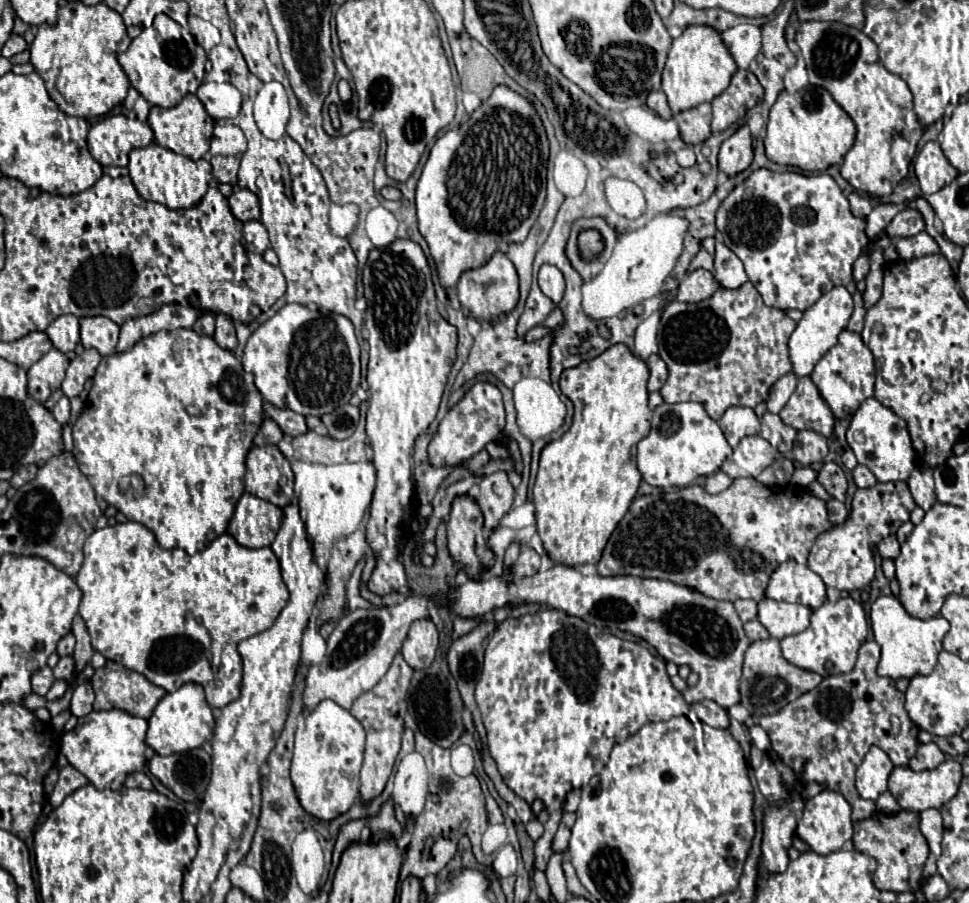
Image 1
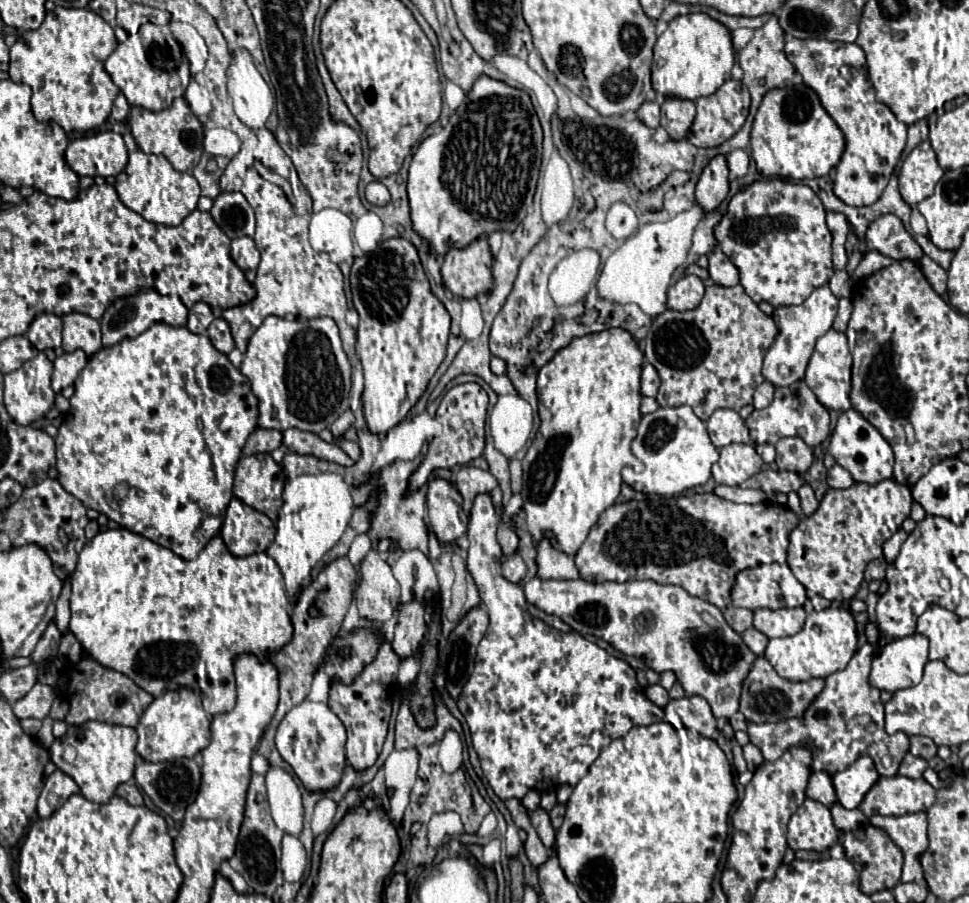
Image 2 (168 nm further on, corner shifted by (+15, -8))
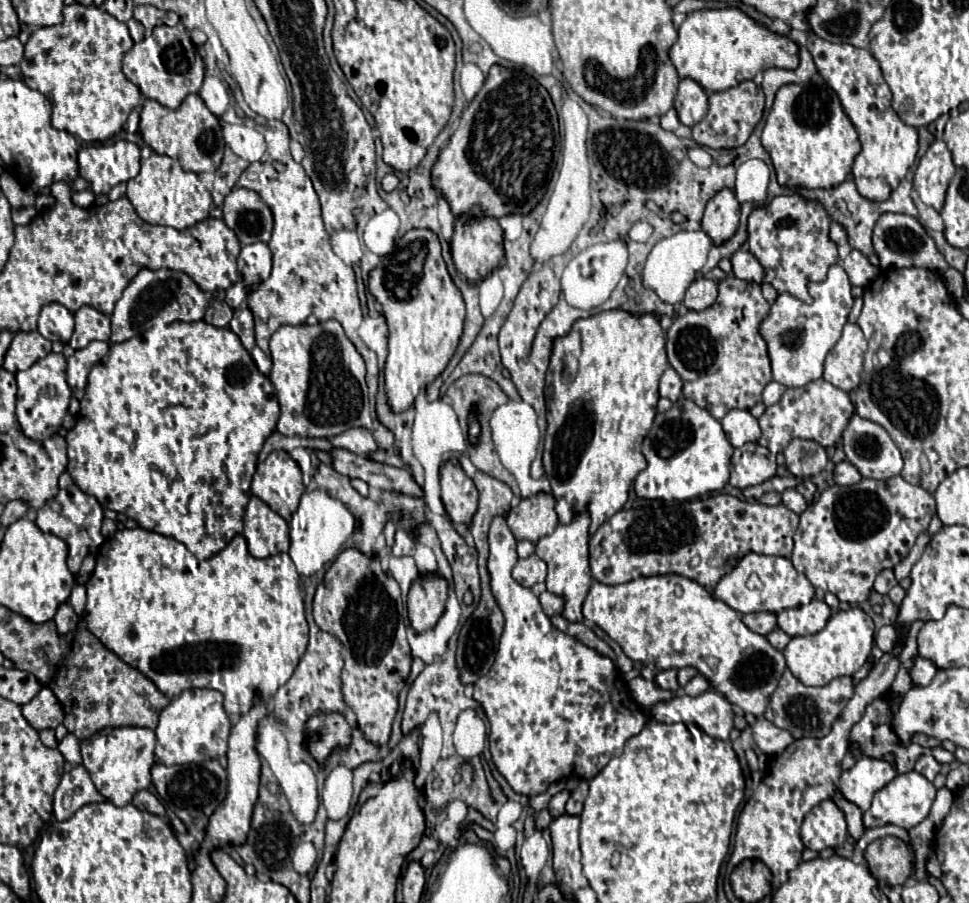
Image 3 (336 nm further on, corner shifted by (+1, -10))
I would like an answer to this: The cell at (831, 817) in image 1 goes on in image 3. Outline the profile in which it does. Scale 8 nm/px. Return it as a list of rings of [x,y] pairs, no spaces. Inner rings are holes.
[[[833,800],[817,804],[801,824],[801,840],[805,848],[821,852],[825,848],[837,848],[845,842],[847,824],[843,812]]]

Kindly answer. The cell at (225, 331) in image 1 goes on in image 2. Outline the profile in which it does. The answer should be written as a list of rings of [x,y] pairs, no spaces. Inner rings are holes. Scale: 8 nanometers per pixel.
[[[215,318],[215,320],[211,322],[207,334],[209,334],[211,344],[213,344],[219,352],[229,354],[229,352],[235,348],[235,342],[233,342],[233,338],[231,338],[231,332],[229,332],[229,326],[227,326],[225,320]]]

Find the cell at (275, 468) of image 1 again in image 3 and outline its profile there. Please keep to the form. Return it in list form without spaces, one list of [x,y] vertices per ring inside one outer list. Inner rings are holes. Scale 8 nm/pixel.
[[[285,450],[271,452],[267,460],[257,466],[251,492],[289,522],[305,492],[299,464],[295,464]]]

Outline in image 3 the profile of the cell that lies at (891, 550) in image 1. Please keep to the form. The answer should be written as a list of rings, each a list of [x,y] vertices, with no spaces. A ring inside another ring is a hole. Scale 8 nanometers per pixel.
[[[883,570],[883,572],[879,572],[873,590],[877,590],[879,594],[887,594],[895,584],[897,584],[897,580],[893,576],[893,570]]]

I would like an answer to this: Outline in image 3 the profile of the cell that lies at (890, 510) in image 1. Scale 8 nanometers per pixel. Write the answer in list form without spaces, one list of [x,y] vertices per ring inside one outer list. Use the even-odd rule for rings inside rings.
[[[893,476],[889,480],[863,478],[859,484],[853,486],[829,486],[801,514],[801,522],[795,532],[795,548],[791,562],[797,570],[799,564],[803,566],[803,574],[815,588],[833,592],[841,602],[865,602],[871,594],[875,576],[885,568],[893,568],[909,554],[917,536],[927,530],[933,514],[935,498],[921,486],[913,486],[901,476]]]

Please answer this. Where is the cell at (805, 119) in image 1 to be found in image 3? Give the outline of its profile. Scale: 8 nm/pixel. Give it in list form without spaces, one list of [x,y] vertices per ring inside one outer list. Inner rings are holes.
[[[815,74],[807,84],[789,84],[779,88],[761,142],[771,156],[779,184],[809,190],[841,184],[861,150],[857,130],[845,114],[839,96],[819,74]]]

